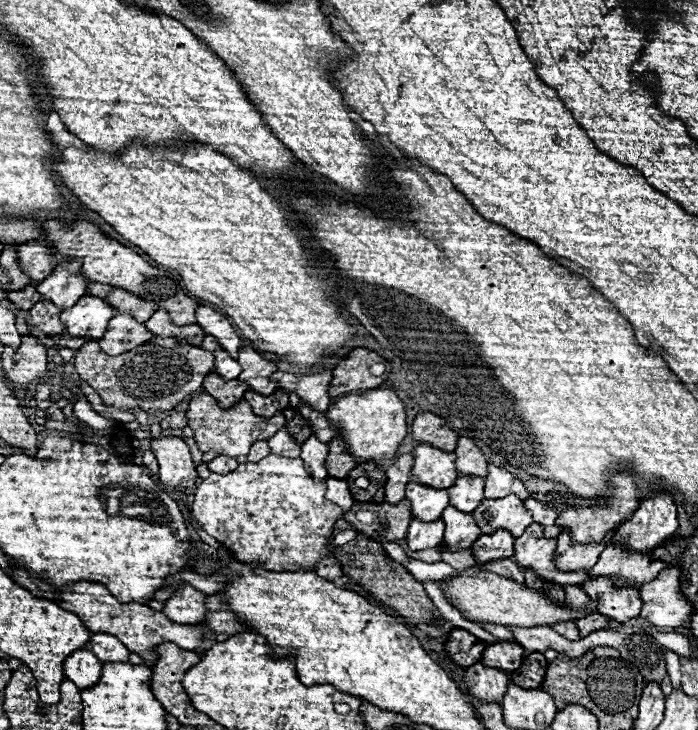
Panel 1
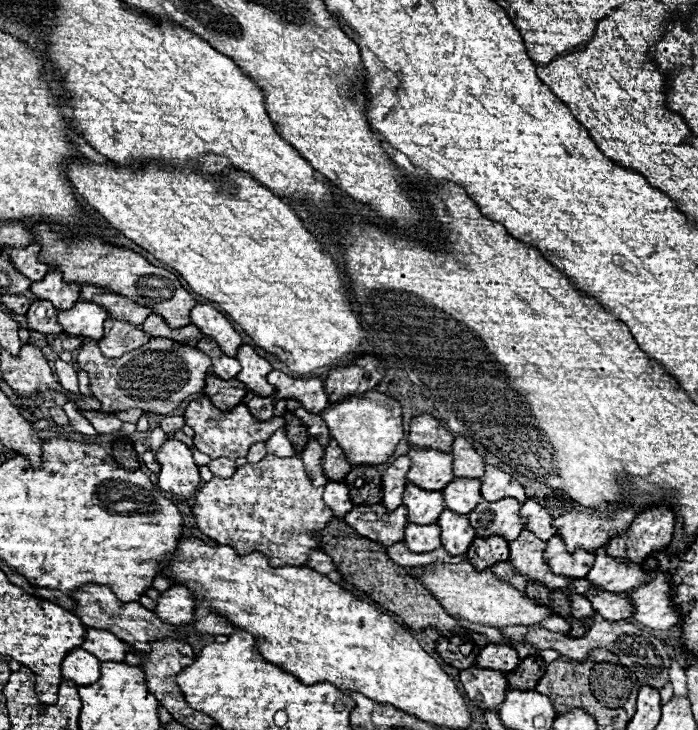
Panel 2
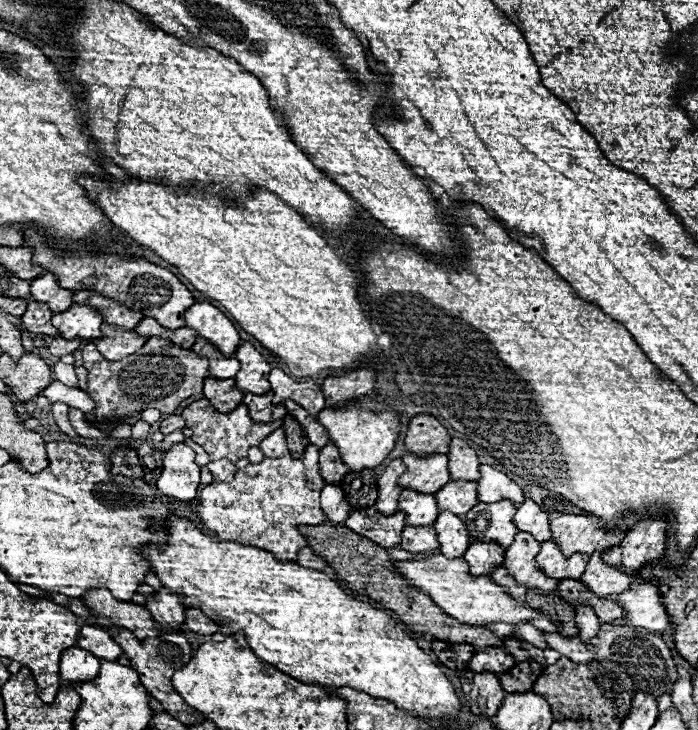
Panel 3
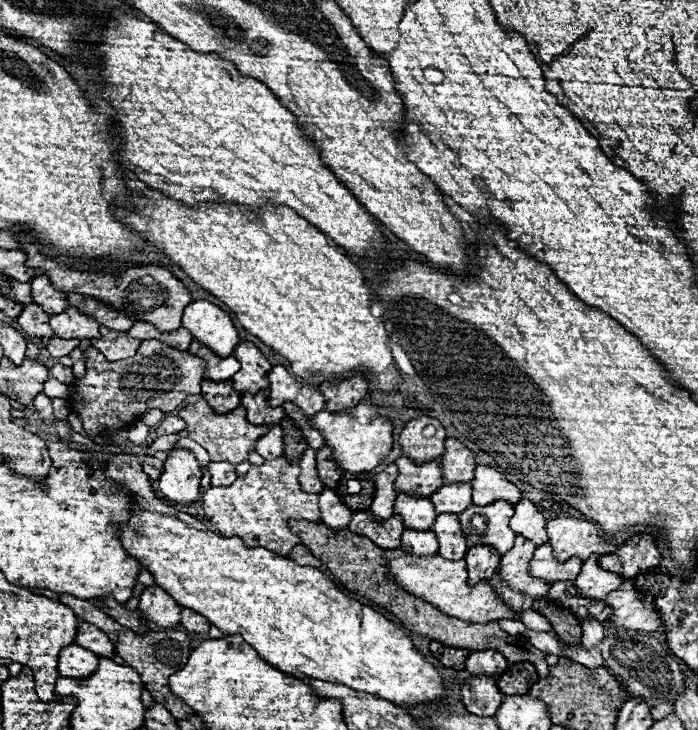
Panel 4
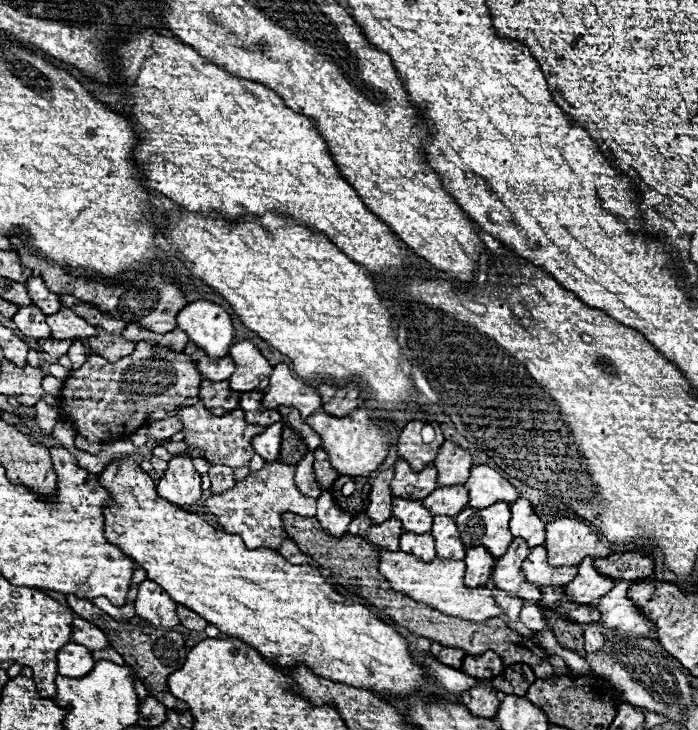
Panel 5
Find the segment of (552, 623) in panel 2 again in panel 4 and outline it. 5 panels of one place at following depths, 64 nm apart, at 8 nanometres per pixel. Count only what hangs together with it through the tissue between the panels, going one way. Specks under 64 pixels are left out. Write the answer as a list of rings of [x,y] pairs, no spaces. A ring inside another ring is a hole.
[[[530,608],[530,610],[524,610],[522,616],[520,616],[520,620],[522,620],[530,630],[542,630],[542,632],[550,632],[550,630],[552,630],[552,626],[550,626],[550,622],[546,620],[546,616],[534,612],[532,608]]]

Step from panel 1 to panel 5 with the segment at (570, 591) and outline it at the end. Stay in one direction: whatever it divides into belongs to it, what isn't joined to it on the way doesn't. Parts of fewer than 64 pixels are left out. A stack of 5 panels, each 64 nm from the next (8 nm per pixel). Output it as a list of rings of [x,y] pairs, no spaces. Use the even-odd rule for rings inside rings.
[[[586,624],[584,626],[584,650],[598,652],[604,646],[604,636],[600,624]]]

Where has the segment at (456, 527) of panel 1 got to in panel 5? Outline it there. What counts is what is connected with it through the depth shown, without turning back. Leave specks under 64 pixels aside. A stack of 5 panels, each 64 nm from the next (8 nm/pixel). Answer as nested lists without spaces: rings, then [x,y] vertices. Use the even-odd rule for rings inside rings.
[[[434,516],[432,536],[436,540],[438,558],[464,560],[466,550],[464,550],[464,544],[462,544],[460,536],[458,536],[456,520],[452,516]]]

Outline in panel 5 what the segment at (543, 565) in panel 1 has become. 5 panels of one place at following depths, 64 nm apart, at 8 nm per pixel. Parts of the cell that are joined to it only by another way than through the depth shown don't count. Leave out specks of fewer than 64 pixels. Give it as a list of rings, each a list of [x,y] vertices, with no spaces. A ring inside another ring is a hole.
[[[514,538],[506,554],[496,560],[492,580],[504,592],[510,592],[528,602],[538,602],[540,586],[530,584],[528,580],[524,580],[524,574],[522,574],[522,562],[528,558],[528,552],[530,552],[530,546],[524,544],[524,540]]]

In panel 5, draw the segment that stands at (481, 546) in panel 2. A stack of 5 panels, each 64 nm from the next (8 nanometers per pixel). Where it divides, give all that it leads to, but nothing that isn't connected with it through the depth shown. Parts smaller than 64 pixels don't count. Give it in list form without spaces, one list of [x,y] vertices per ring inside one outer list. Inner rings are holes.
[[[468,548],[464,562],[466,562],[466,576],[464,576],[466,586],[478,588],[488,582],[496,558],[488,556],[488,552],[484,552],[484,548]]]

